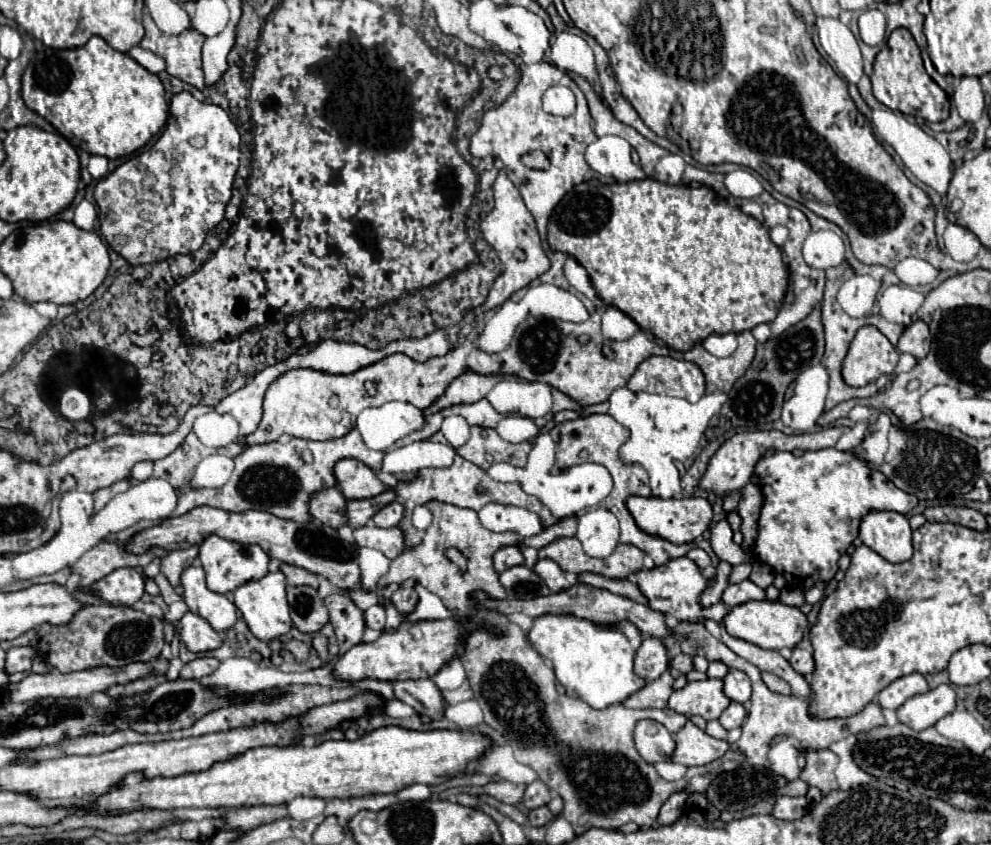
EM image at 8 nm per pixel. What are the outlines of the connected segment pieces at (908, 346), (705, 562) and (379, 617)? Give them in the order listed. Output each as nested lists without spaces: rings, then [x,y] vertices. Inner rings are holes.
[[[913,321],[899,337],[897,349],[901,353],[911,353],[913,357],[923,359],[929,353],[929,327],[927,327],[927,323]]]
[[[701,548],[692,549],[686,556],[694,561],[700,569],[704,569],[712,563],[709,555]]]
[[[381,605],[369,607],[365,611],[365,621],[367,621],[369,627],[373,627],[377,631],[383,631],[383,627],[385,627],[385,609]]]

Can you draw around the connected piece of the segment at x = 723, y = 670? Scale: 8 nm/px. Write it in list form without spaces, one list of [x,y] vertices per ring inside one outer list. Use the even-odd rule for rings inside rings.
[[[711,661],[711,663],[709,663],[709,669],[707,669],[707,675],[709,675],[709,677],[723,679],[727,673],[729,673],[729,667],[727,667],[723,661]]]

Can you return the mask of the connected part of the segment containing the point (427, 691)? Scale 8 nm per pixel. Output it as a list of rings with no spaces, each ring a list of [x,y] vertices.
[[[405,679],[393,681],[395,697],[407,705],[411,705],[419,715],[427,715],[431,719],[443,717],[443,695],[435,689],[431,679]]]

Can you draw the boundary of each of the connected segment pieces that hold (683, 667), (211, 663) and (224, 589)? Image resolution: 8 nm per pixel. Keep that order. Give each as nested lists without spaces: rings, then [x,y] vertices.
[[[679,653],[679,655],[671,661],[671,667],[669,667],[669,671],[671,671],[671,675],[673,675],[673,677],[685,675],[685,673],[689,673],[691,669],[693,669],[691,655],[685,655],[685,653]]]
[[[211,657],[195,659],[195,661],[187,663],[187,665],[181,669],[181,677],[183,677],[183,679],[199,679],[199,677],[211,675],[217,667],[219,667],[219,661],[217,661],[217,659],[211,659]]]
[[[211,535],[199,545],[199,559],[207,573],[207,587],[221,595],[235,591],[239,585],[243,585],[247,581],[265,577],[267,563],[269,563],[267,553],[263,553],[263,549],[259,545],[239,545],[235,541],[227,541],[219,535]]]

